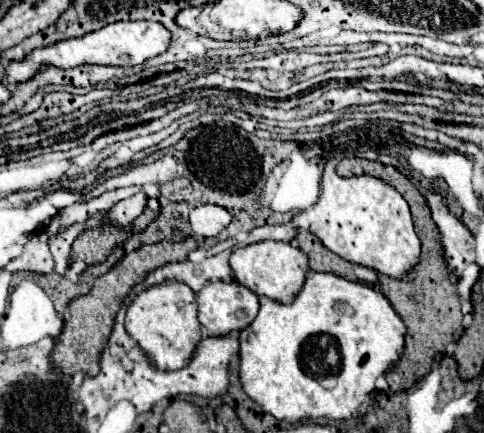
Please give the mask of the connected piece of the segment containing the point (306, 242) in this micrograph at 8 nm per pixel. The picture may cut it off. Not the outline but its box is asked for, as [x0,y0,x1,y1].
[298,230,356,280]

